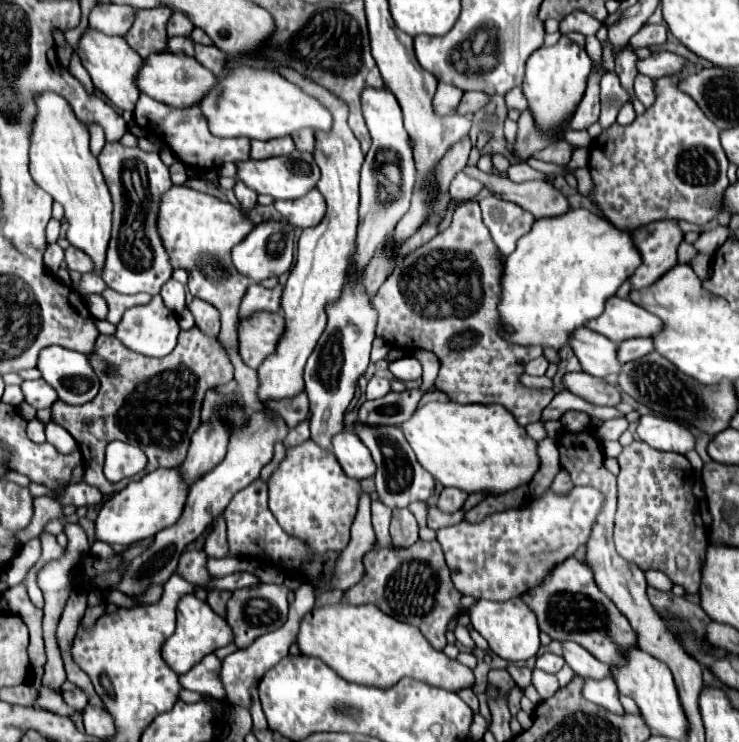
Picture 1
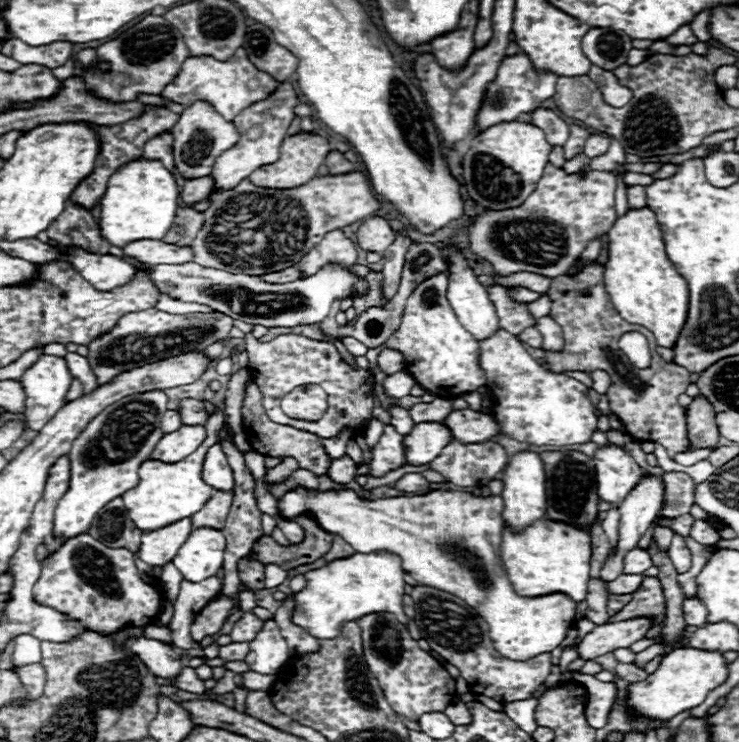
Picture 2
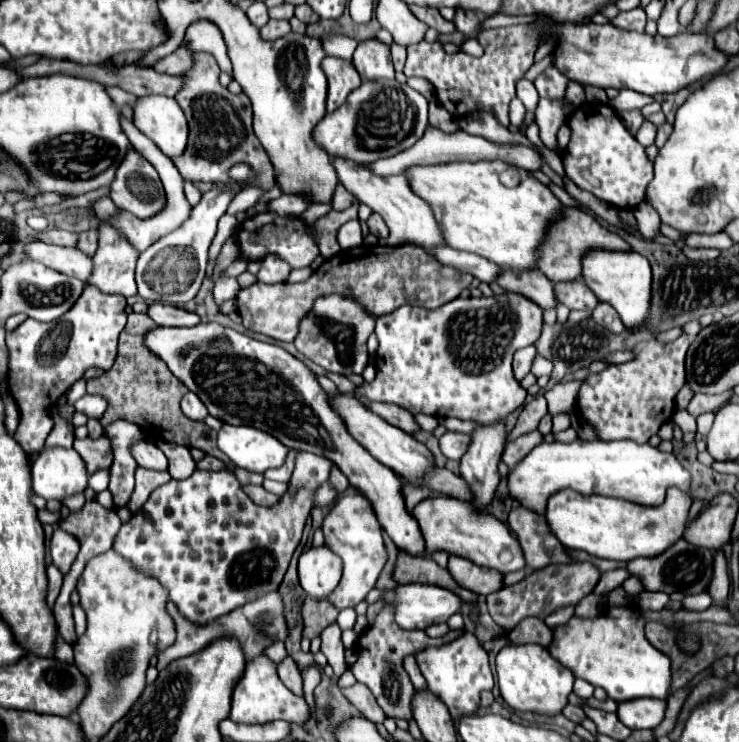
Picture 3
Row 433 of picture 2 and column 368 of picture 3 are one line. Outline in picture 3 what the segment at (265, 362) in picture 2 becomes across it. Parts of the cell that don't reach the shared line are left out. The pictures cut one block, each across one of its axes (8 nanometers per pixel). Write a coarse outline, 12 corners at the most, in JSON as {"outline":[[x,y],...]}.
{"outline":[[352,296],[316,298],[298,352],[362,374],[376,318]]}

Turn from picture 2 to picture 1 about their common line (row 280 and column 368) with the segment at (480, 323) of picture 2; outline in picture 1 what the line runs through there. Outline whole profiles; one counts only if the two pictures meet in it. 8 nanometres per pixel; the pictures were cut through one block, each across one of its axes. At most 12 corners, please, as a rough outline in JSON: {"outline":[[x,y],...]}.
{"outline":[[350,430],[332,440],[346,476],[374,476],[370,450]]}

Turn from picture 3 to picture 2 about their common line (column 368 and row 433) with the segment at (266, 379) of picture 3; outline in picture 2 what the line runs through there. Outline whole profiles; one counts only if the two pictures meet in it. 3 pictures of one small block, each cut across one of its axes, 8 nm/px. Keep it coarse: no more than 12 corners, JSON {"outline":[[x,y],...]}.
{"outline":[[454,410],[446,426],[462,444],[500,434],[492,414]]}

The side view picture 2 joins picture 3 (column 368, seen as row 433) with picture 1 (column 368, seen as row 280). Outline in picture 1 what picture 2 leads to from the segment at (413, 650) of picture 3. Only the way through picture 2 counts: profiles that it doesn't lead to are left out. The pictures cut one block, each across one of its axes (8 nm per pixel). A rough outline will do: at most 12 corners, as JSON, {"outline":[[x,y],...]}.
{"outline":[[436,540],[376,548],[342,604],[376,604],[432,648],[462,614]]}

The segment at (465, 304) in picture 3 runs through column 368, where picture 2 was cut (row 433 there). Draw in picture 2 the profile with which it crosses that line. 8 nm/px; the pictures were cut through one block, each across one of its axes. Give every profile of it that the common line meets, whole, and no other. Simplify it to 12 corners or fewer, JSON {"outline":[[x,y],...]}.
{"outline":[[384,426],[372,448],[370,476],[408,464],[404,436]]}

